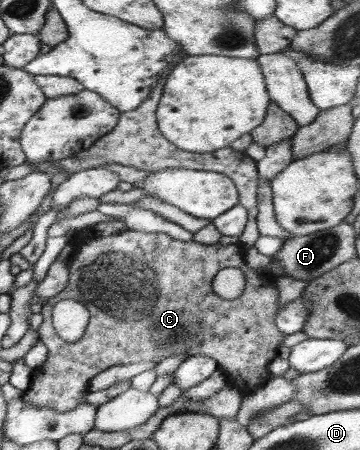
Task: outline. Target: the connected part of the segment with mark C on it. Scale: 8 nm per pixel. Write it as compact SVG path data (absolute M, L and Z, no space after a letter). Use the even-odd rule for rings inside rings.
M132 230L106 237L92 237L80 231L69 243L72 243L74 249L66 260L69 282L58 295L51 297L42 306L43 320L36 333L47 347L48 357L32 372L32 383L21 395L27 406L50 408L60 413L70 411L86 402L84 397L88 393L90 379L104 369L142 361L158 363L172 354L211 357L227 375L229 383L244 396L272 377L268 364L279 355L278 349L286 336L274 325L279 310L278 290L273 283L275 277L268 272L256 273L248 267L244 259L246 249L242 249L238 243L202 245L194 240L172 239L167 233ZM225 267L237 267L244 273L246 287L236 299L222 299L212 291L214 276ZM61 299L78 300L89 311L86 333L76 343L64 341L52 326L52 310Z

